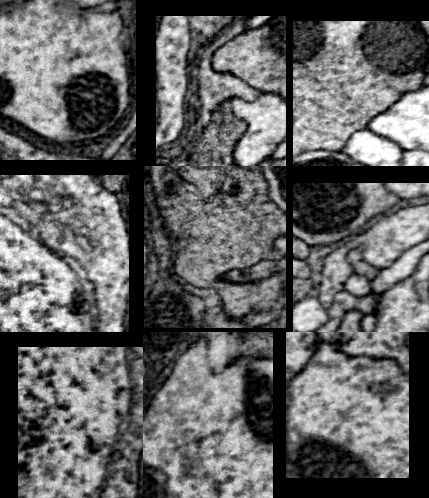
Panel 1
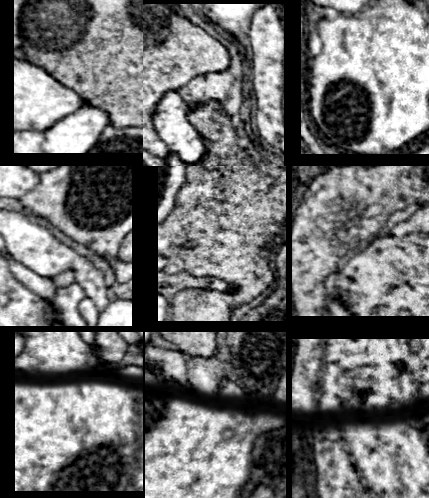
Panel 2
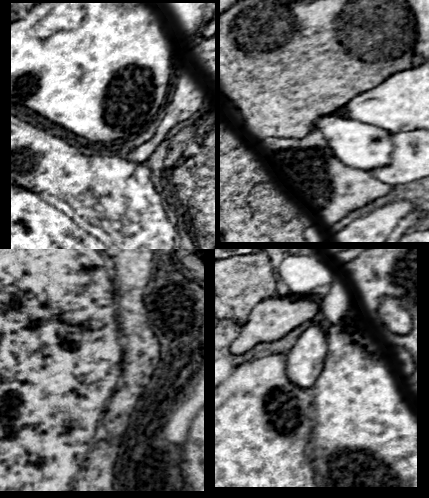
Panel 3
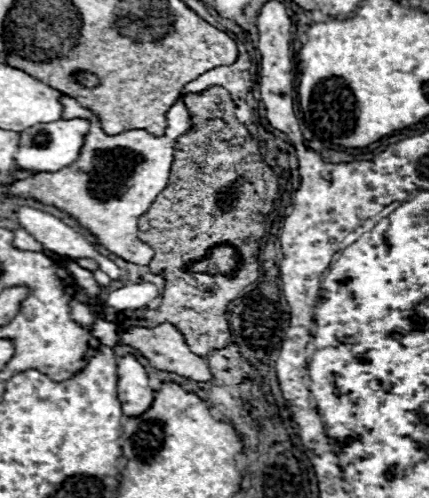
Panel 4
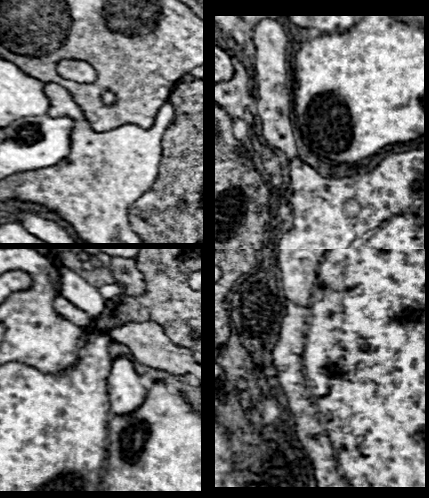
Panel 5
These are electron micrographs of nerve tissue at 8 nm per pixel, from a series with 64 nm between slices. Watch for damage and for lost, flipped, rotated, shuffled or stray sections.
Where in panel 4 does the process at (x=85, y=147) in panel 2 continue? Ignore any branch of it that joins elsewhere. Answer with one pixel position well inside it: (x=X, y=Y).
(x=42, y=148)

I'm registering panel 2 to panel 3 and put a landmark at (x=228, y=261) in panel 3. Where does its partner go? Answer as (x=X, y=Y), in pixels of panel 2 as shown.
(x=221, y=292)

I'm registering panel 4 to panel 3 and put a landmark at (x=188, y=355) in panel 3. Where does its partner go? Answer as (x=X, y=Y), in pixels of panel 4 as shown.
(x=246, y=372)

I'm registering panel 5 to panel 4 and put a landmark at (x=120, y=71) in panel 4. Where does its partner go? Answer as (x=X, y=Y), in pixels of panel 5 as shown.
(x=108, y=65)

